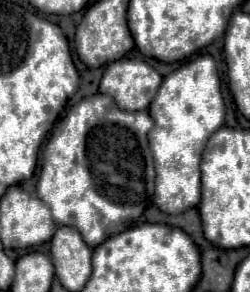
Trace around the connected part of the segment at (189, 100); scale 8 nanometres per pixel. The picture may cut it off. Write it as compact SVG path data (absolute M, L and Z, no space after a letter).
M202 54L170 72L154 96L148 112L154 120L154 128L148 134L156 166L156 192L152 202L166 214L180 214L188 208L196 208L200 202L202 150L210 134L222 128L226 118L214 58L210 54Z

